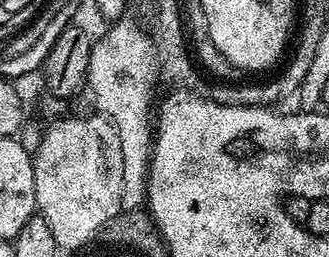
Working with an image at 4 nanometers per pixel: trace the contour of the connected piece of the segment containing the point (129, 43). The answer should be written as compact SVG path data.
M129 16L117 19L108 32L92 46L86 88L92 94L95 110L109 118L119 132L123 160L123 200L125 209L139 209L146 198L148 163L151 161L152 115L150 88L156 73L155 51L151 39Z

